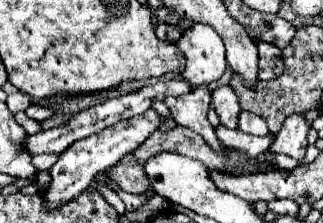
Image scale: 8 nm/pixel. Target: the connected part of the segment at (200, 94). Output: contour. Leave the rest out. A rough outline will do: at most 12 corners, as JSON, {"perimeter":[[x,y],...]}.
{"perimeter":[[195,87],[183,97],[165,97],[177,125],[193,129],[221,151],[207,121],[211,91]]}

